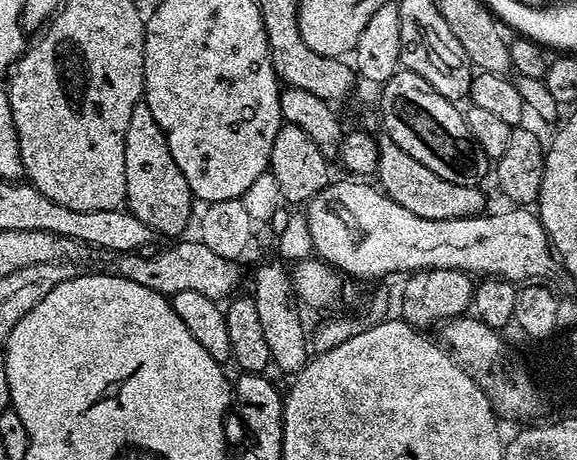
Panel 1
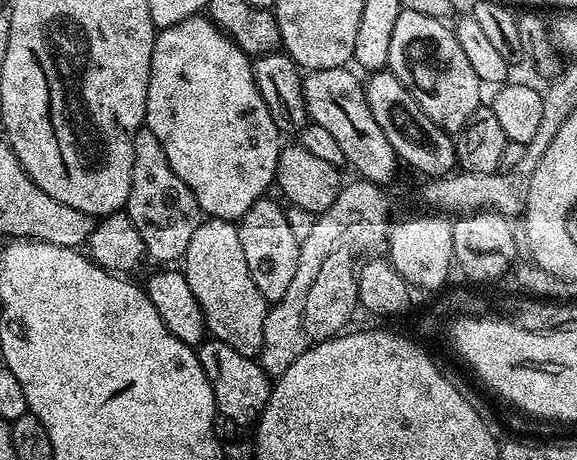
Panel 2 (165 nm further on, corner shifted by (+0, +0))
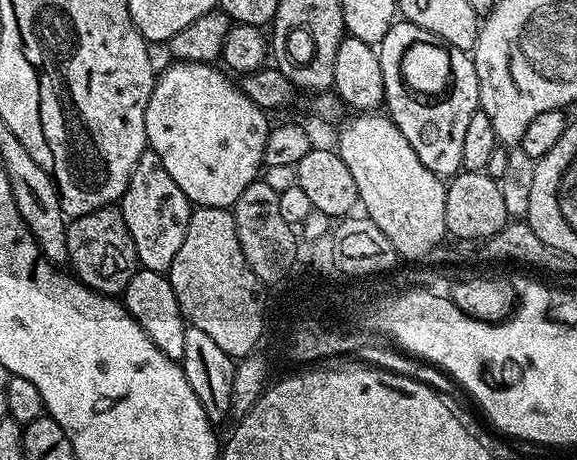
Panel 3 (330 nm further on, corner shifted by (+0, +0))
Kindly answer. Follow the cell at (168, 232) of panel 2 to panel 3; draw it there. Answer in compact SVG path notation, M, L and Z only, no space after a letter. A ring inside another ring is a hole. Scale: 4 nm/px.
M146 150L142 158L138 158L134 174L118 201L118 207L122 218L126 218L126 230L130 230L130 238L134 238L140 259L139 267L167 273L186 238L186 226L192 217L194 205L186 198L186 194L182 194L182 190L178 190L158 154Z

